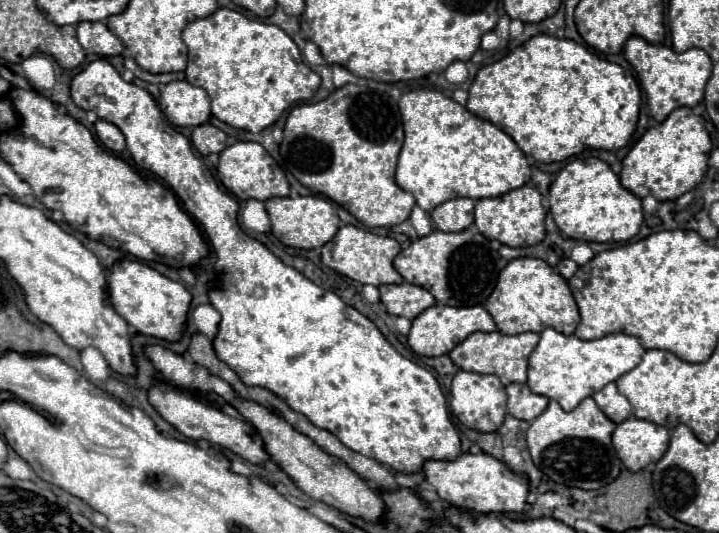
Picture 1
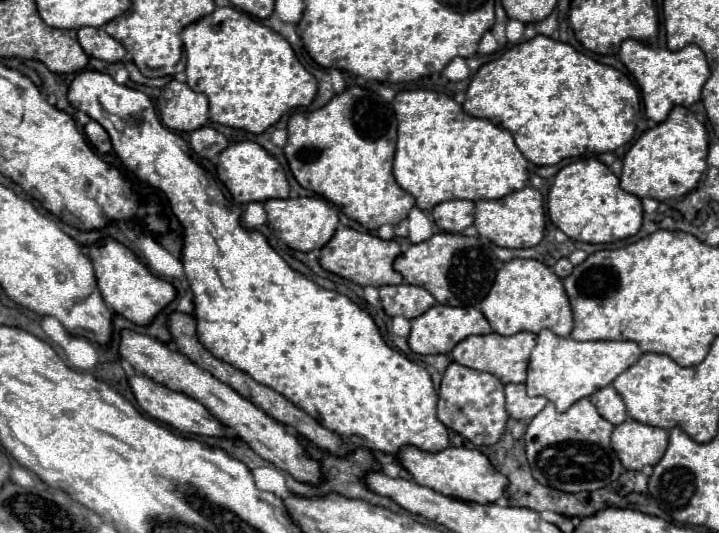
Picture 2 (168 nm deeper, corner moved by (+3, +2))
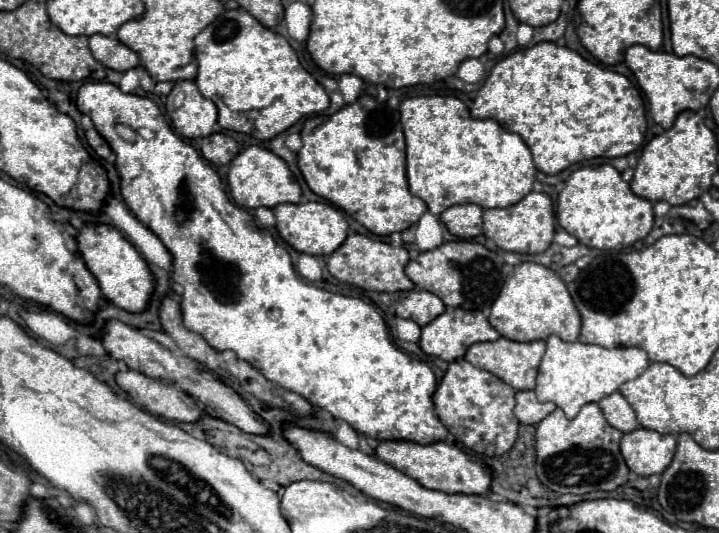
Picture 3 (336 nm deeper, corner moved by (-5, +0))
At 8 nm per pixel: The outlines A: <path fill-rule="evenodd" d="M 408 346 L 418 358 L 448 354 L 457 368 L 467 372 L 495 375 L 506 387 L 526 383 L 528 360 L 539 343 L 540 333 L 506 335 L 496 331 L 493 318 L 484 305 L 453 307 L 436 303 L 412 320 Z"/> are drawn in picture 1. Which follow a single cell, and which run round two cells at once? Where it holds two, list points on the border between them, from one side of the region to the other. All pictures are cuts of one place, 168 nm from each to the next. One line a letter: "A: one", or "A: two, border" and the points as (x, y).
A: two, border (495, 331), (473, 331), (448, 354)

